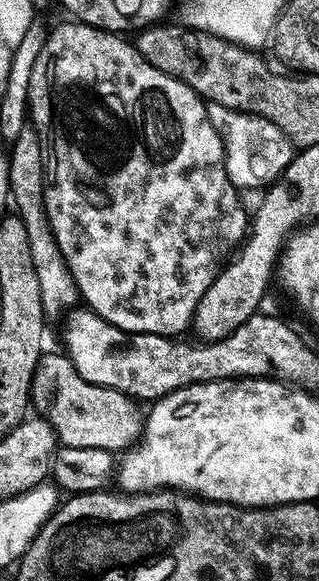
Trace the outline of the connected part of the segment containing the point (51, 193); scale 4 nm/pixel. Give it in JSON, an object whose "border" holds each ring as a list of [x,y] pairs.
{"border":[[[68,23],[72,24],[60,24],[51,29],[46,38],[46,46],[42,46],[42,54],[38,54],[34,62],[34,70],[30,70],[28,87],[30,124],[35,128],[44,151],[44,201],[50,226],[56,235],[62,258],[74,278],[77,293],[91,311],[98,313],[103,320],[118,326],[124,332],[179,337],[179,332],[189,331],[192,315],[196,313],[202,294],[210,290],[220,269],[233,255],[237,245],[245,239],[250,228],[249,209],[248,212],[244,209],[244,204],[240,201],[241,193],[226,174],[224,143],[218,130],[214,130],[210,122],[208,104],[204,97],[199,96],[190,86],[186,86],[186,82],[146,62],[146,58],[137,50],[131,39],[89,24]]]}

